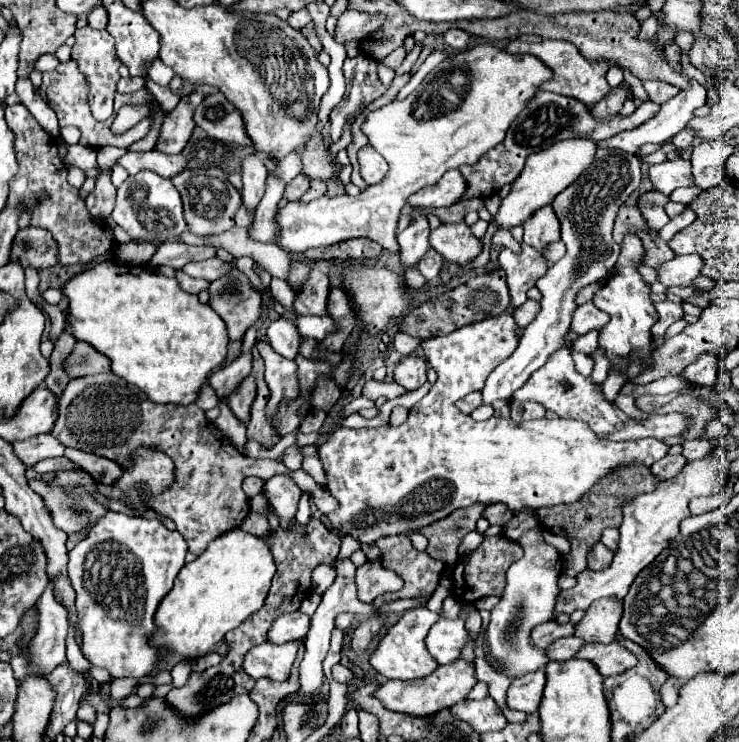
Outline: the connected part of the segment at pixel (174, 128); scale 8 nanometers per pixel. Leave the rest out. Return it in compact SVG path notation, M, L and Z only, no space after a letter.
M191 93L179 101L177 109L171 111L161 127L157 149L163 153L181 153L189 143L195 129L195 107L205 99L203 93Z

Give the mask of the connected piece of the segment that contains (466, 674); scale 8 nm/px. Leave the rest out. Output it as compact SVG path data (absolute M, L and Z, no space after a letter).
M457 659L451 665L441 665L437 667L431 675L423 679L413 679L413 681L387 681L379 687L377 697L383 701L383 705L391 711L399 713L409 713L409 715L433 715L435 711L441 711L445 707L455 705L457 701L465 699L469 691L475 687L477 677L475 677L475 665L465 659Z

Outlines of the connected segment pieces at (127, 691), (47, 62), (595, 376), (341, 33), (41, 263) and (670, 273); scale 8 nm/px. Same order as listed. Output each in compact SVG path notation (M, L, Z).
M115 678L109 681L109 685L112 699L117 699L120 702L132 694L138 681L134 678Z
M47 53L47 55L43 55L41 59L37 59L37 61L35 61L35 71L41 71L41 73L45 73L45 71L51 71L51 69L55 69L57 65L59 65L59 59L57 59L55 55Z
M597 348L597 350L593 353L592 358L595 364L593 367L593 372L590 375L591 381L593 381L595 385L601 385L608 376L610 363L600 348Z
M347 9L343 15L337 19L335 27L335 41L345 43L345 41L361 41L373 31L377 31L385 23L383 15L369 15L361 11Z
M27 227L21 229L19 235L15 237L13 249L11 249L11 259L19 259L23 267L31 265L35 269L39 267L51 267L55 265L57 259L57 243L49 231L37 229L37 227Z
M683 255L667 261L663 267L657 269L659 281L667 287L691 287L693 281L701 275L703 259L699 255Z

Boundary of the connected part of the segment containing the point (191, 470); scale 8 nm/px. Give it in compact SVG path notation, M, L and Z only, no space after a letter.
M115 373L69 381L59 399L59 419L51 435L65 447L95 453L113 459L119 465L127 465L131 451L139 445L161 447L165 453L173 455L171 459L177 465L175 487L159 495L159 499L153 499L151 507L175 521L177 531L185 537L193 555L201 555L213 539L243 523L249 513L249 498L241 489L241 483L249 475L271 479L277 473L287 473L301 485L301 491L309 491L313 495L321 513L327 515L339 507L339 501L329 493L329 489L317 485L305 469L289 471L281 461L241 455L211 421L205 423L205 413L197 405L157 405L143 395L143 391L125 383Z

